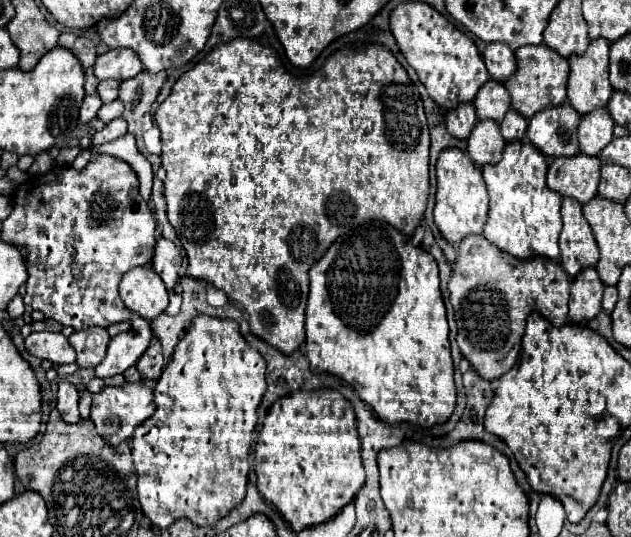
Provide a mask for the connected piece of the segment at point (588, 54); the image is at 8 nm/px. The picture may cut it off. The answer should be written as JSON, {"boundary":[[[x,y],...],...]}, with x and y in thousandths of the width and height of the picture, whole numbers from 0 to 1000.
{"boundary":[[[945,71],[935,74],[926,101],[900,108],[900,190],[919,212],[932,212],[941,201],[957,201],[973,171],[964,149],[964,97],[967,78]]]}

